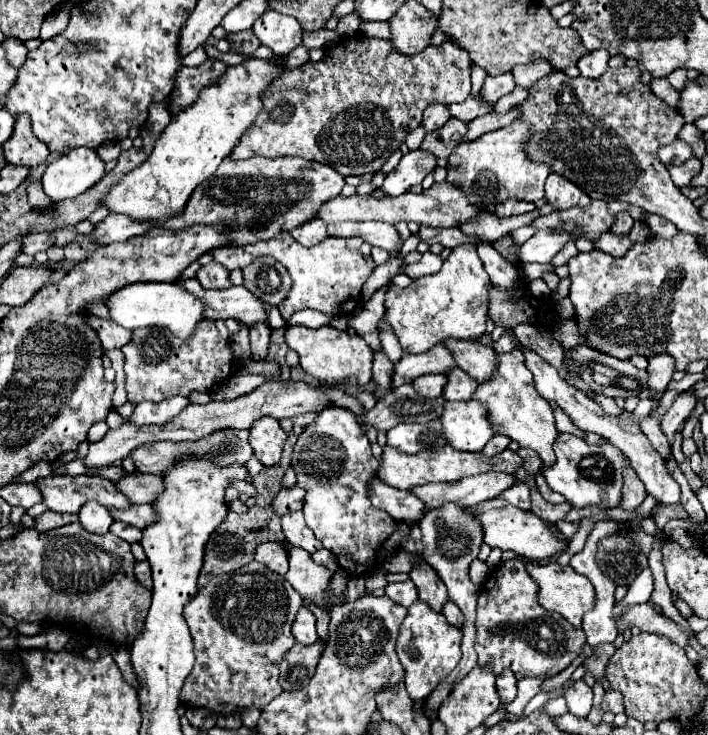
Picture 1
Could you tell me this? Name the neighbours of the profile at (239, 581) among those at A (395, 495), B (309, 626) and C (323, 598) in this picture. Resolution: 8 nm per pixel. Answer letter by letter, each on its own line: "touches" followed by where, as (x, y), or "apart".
A: apart
B: touches (292, 622)
C: touches (294, 588)

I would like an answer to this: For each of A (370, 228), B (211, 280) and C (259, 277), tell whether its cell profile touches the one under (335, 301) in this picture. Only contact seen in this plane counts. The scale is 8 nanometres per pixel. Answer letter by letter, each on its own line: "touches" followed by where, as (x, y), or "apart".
A: touches (336, 237)
B: touches (222, 264)
C: touches (283, 266)

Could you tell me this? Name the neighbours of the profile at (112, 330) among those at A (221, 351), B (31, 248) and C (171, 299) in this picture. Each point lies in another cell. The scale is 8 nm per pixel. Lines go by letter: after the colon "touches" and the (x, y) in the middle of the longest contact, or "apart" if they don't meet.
A: touches (127, 341)
B: apart
C: touches (120, 324)

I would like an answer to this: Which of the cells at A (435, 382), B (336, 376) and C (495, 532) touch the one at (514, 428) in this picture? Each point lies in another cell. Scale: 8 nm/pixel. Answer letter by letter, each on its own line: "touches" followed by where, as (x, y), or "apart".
A: apart
B: apart
C: apart

